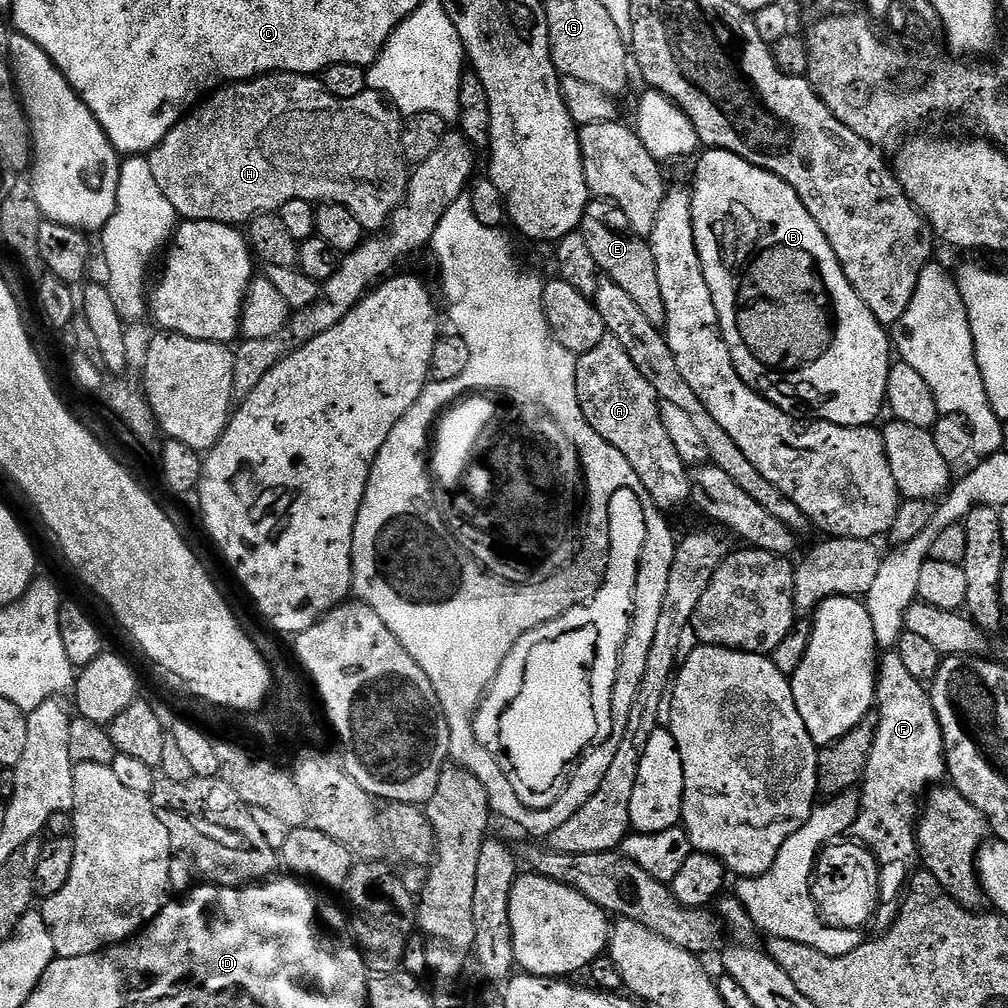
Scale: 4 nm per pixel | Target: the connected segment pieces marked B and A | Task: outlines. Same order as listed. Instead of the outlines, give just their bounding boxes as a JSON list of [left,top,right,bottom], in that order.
[[690,148,894,428],[576,334,692,514]]

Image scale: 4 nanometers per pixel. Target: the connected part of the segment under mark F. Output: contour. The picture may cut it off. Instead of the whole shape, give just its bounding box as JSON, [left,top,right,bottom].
[854,650,948,865]

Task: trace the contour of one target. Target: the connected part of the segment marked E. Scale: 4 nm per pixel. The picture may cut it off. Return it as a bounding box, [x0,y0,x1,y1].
[578,198,666,325]

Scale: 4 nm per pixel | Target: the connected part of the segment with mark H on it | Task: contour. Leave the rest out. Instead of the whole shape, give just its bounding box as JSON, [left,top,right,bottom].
[146,72,410,234]

